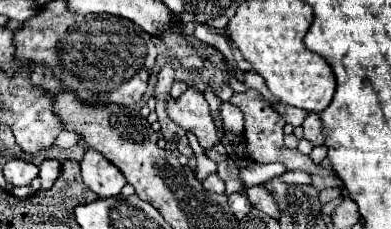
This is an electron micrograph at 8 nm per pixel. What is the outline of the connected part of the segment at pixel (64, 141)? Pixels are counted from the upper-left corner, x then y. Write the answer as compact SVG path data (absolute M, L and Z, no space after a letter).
M64 130L57 137L53 146L67 149L79 143L83 143L83 140L77 133Z

